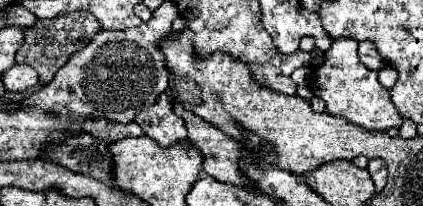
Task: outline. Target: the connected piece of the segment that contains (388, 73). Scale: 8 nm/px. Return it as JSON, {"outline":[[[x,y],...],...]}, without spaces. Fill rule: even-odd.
{"outline":[[[386,66],[378,72],[378,80],[387,90],[390,90],[394,86],[397,78],[397,71],[390,66]]]}

